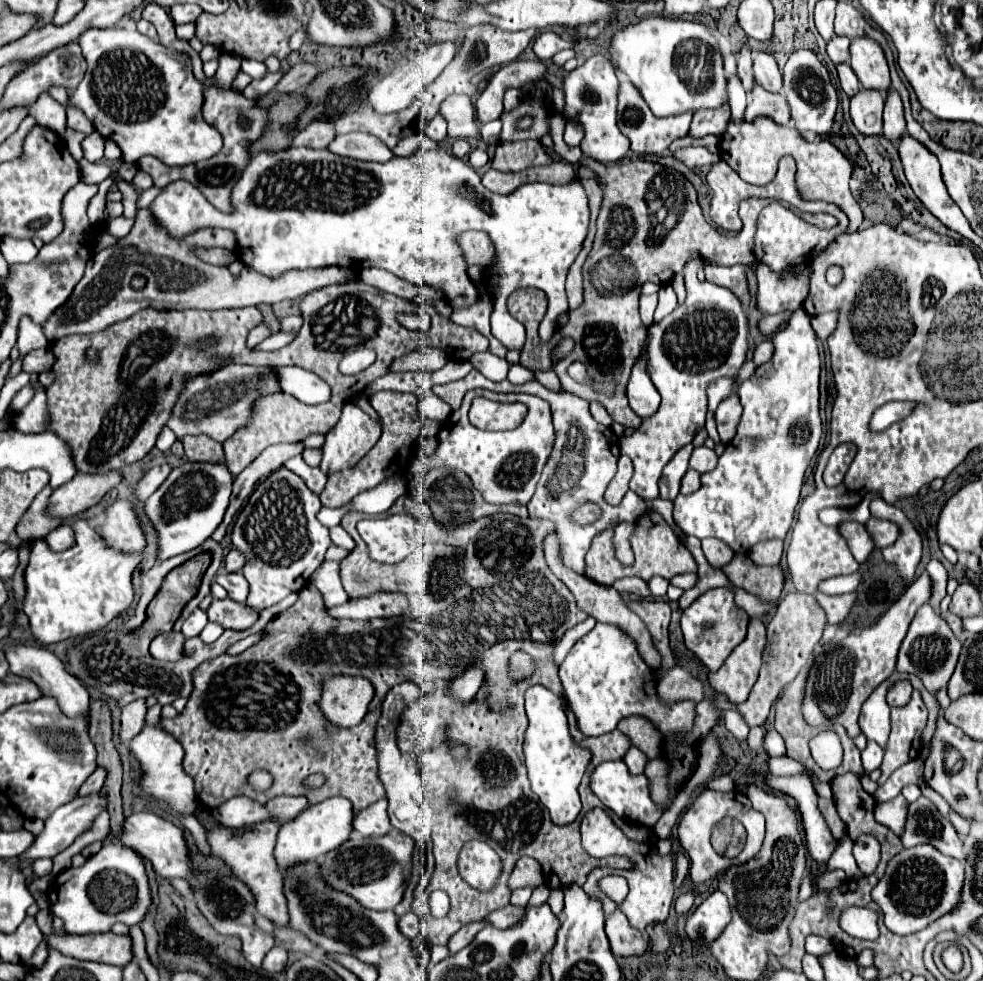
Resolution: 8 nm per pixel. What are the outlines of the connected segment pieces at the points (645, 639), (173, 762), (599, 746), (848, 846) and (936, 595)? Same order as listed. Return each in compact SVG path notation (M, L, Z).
M548 536L546 540L548 540L548 542L546 542L546 562L548 562L550 570L552 570L552 572L570 588L570 592L576 596L578 608L584 610L586 614L594 616L598 622L616 624L616 626L620 626L624 632L628 632L628 634L638 642L638 650L640 650L642 658L646 660L646 664L650 664L650 668L658 670L660 664L662 664L662 656L660 656L660 652L656 650L654 640L652 640L652 636L650 636L646 624L642 622L642 618L640 618L638 614L634 614L634 612L626 606L626 602L622 600L622 596L620 596L612 586L600 586L600 584L592 582L590 578L586 578L584 574L576 574L572 568L568 568L568 566L562 562L562 546L560 546L560 542L558 542L556 536Z
M156 704L148 710L142 732L130 742L130 752L140 762L140 768L144 772L142 774L142 786L144 786L142 792L152 798L168 802L172 806L172 810L176 810L176 812L192 814L196 808L194 781L182 768L184 750L178 744L178 740L174 740L174 736L170 736L166 730L158 728L158 720L162 718L160 710L162 710L160 704Z
M568 714L568 722L570 722L570 734L574 736L574 740L592 752L592 768L596 768L598 764L608 762L608 760L622 760L622 756L630 748L630 740L618 730L602 734L602 736L594 736L594 738L590 736L588 738L580 732L574 714Z
M842 836L840 838L840 846L836 848L838 852L832 854L832 858L828 860L826 868L828 870L844 870L846 872L846 878L848 880L856 880L858 876L862 876L862 872L858 872L858 866L856 866L856 860L852 856L852 840L848 836Z
M932 556L932 560L928 562L926 572L930 574L930 578L932 578L932 582L934 582L934 592L932 592L932 598L930 598L930 606L934 606L934 608L938 610L942 598L947 594L948 574L936 556Z

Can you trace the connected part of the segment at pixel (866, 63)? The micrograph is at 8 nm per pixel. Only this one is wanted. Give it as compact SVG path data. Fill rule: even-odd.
M864 38L850 44L850 66L864 88L886 92L890 88L890 72L884 52L876 40Z

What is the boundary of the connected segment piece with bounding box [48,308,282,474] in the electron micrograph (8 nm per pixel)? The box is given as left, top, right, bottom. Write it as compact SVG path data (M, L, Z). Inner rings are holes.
M146 308L138 314L134 314L128 322L124 324L114 324L110 326L108 330L100 332L100 334L74 334L74 336L64 336L60 340L56 340L52 344L52 352L56 356L56 364L54 364L54 372L58 374L54 384L50 386L50 428L49 432L54 432L60 436L63 440L66 440L68 446L70 446L72 454L74 454L74 460L76 460L76 468L78 472L90 472L90 474L100 474L104 472L106 468L124 468L140 458L144 458L156 444L156 438L158 434L162 432L162 428L166 426L166 422L170 420L170 410L174 408L174 404L178 402L178 396L182 394L182 388L186 386L186 380L188 378L194 378L194 376L200 376L200 374L208 374L208 372L216 372L218 368L226 366L226 364L282 364L282 350L276 350L276 352L262 352L262 350L252 350L246 346L246 336L248 332L262 324L262 312L258 308L232 308L232 310L156 310L156 308ZM208 336L216 336L216 344L214 346L208 346L204 350L196 350L192 344L200 342L200 340L206 340ZM88 348L96 348L100 350L100 362L96 366L88 364L86 358L84 358L84 352ZM218 356L226 356L224 362L218 360Z

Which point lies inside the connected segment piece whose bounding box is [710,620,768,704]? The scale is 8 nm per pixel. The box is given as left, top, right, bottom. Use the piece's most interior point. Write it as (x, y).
(740, 672)

